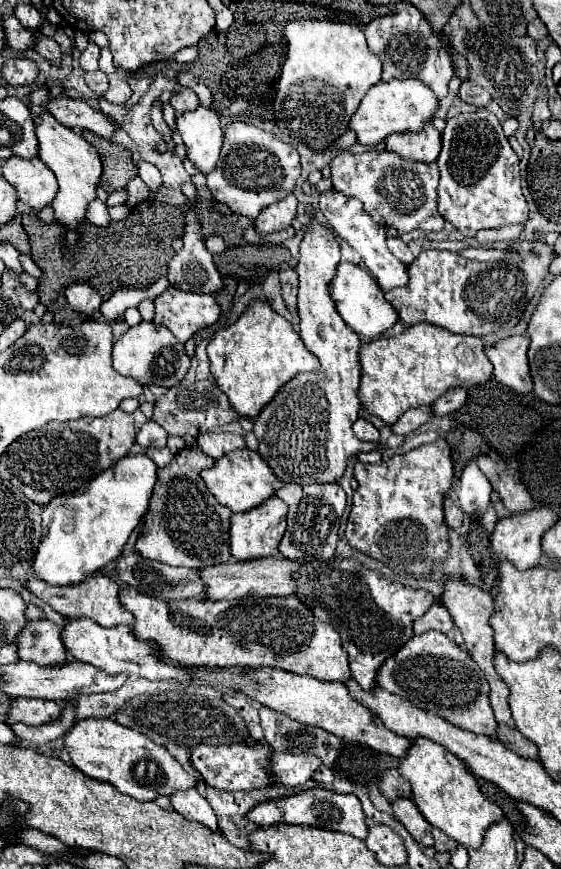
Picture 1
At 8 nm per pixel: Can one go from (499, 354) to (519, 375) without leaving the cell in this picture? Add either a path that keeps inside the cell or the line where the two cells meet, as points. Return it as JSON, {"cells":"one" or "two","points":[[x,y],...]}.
{"cells":"one","points":[[513,363]]}

